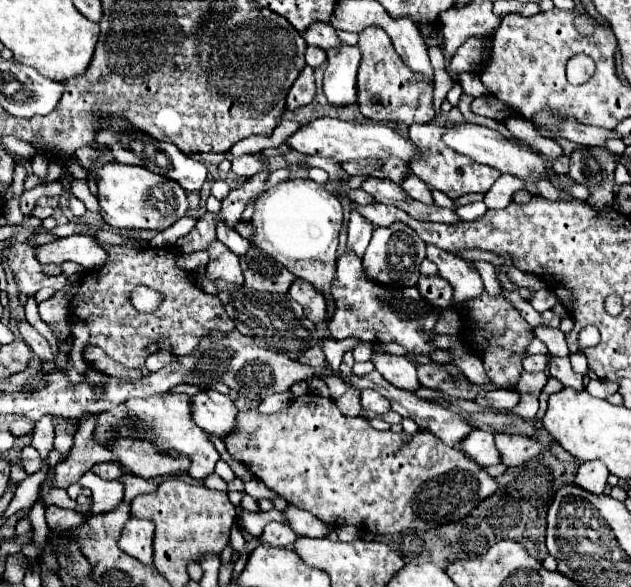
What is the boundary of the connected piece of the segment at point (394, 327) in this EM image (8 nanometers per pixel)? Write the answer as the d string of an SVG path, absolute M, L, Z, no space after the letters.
M344 252L338 260L338 270L332 282L332 296L336 300L336 314L328 322L330 334L336 340L342 338L360 338L366 342L396 342L410 352L430 356L436 348L430 344L434 338L434 324L438 320L438 312L420 296L418 288L388 288L370 282L364 276L362 260L356 254Z

